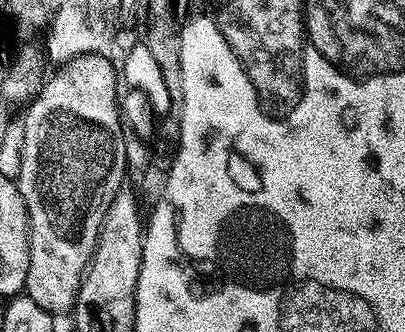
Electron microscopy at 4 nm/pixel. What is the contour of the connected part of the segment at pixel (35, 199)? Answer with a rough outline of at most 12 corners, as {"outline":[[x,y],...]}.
{"outline":[[93,53],[26,105],[25,294],[74,309],[129,176],[121,76]]}

